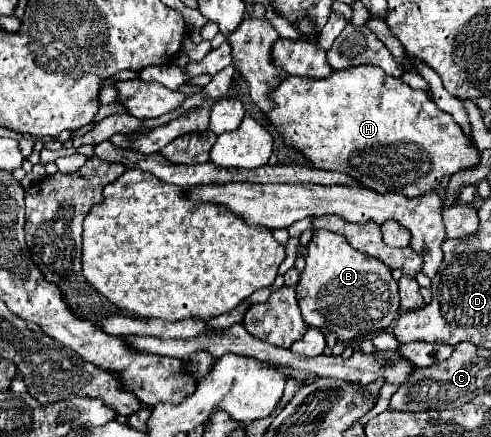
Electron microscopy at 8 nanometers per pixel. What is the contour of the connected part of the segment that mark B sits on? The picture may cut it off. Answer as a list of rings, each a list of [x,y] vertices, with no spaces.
[[[319,229],[319,231],[313,231],[313,239],[307,245],[305,263],[307,265],[301,273],[295,289],[297,289],[297,301],[301,307],[303,321],[309,327],[333,331],[337,337],[337,343],[349,343],[355,339],[359,343],[371,341],[377,333],[389,331],[393,327],[393,323],[399,315],[399,293],[397,293],[397,283],[391,277],[391,269],[385,267],[381,261],[355,251],[343,235]]]

